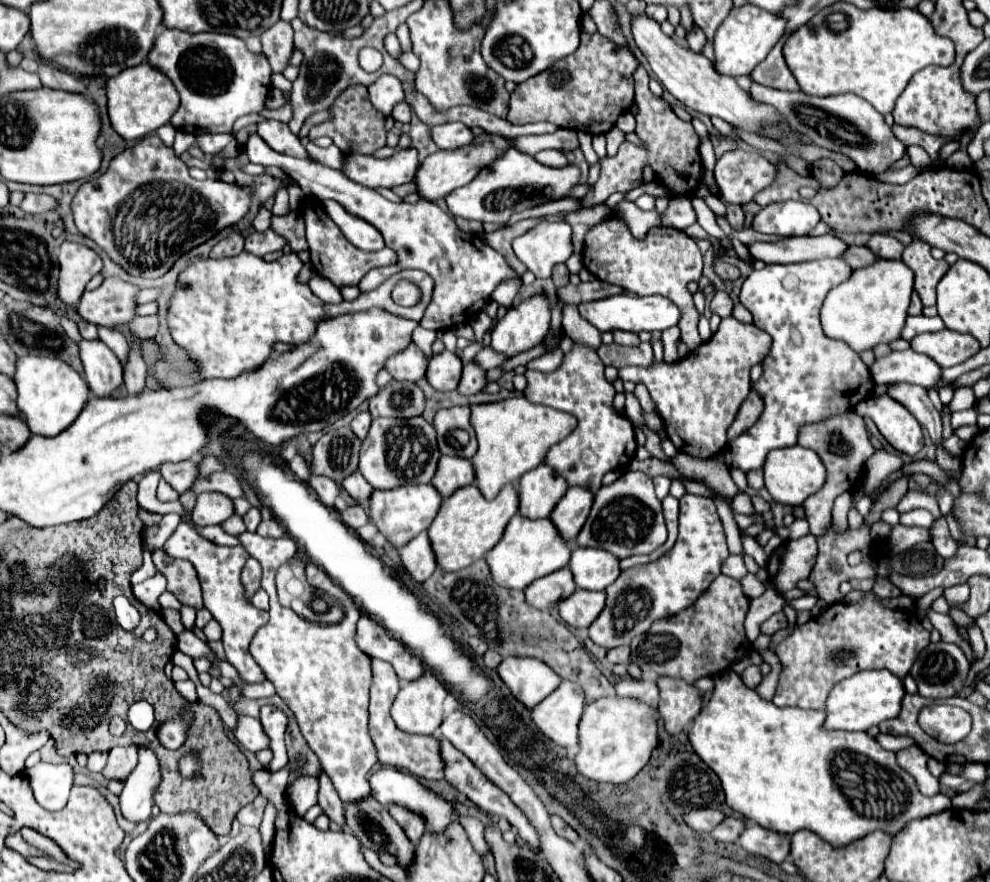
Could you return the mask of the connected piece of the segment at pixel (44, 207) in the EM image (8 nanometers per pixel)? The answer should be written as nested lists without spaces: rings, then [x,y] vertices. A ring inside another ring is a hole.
[[[26,193],[22,203],[20,203],[20,209],[24,213],[30,213],[30,215],[36,215],[36,213],[46,213],[50,209],[56,207],[56,201],[48,195],[36,195],[36,193]]]

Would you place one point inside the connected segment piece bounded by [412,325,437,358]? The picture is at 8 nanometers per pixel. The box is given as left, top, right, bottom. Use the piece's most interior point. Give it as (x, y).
(424, 338)

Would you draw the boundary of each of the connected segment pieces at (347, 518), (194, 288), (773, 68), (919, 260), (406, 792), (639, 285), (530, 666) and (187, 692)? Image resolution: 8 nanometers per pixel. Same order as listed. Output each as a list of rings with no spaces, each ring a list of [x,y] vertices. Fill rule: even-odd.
[[[352,505],[352,507],[344,509],[340,515],[342,515],[340,519],[344,521],[344,525],[350,527],[350,529],[354,529],[354,531],[368,523],[368,513],[366,513],[366,509],[360,507],[360,505]]]
[[[242,251],[236,257],[230,259],[200,259],[196,263],[192,263],[186,271],[182,271],[178,275],[178,283],[174,289],[174,295],[168,303],[168,331],[172,335],[172,339],[176,341],[178,347],[182,347],[190,361],[196,367],[198,379],[210,379],[210,377],[236,377],[242,371],[252,371],[258,369],[264,361],[274,357],[272,345],[274,343],[302,343],[306,341],[306,337],[316,331],[316,323],[328,317],[336,317],[336,315],[344,315],[344,313],[354,313],[354,311],[364,311],[370,307],[382,307],[394,315],[400,317],[408,317],[414,321],[420,321],[430,299],[432,299],[432,291],[434,291],[434,281],[428,273],[424,271],[416,271],[416,269],[404,269],[396,275],[392,275],[388,281],[384,281],[382,285],[378,285],[372,291],[360,293],[354,301],[342,301],[338,305],[328,305],[322,303],[306,283],[300,283],[296,279],[296,275],[300,273],[300,259],[296,253],[290,255],[282,255],[278,261],[266,263],[264,259]],[[400,279],[408,279],[414,281],[420,291],[422,291],[422,301],[414,307],[400,307],[392,301],[390,293],[392,287],[400,281]]]
[[[793,32],[786,33],[780,41],[774,45],[774,49],[768,53],[768,57],[754,67],[754,71],[750,73],[752,81],[762,83],[766,87],[774,87],[774,89],[790,89],[790,81],[794,81],[790,69],[786,67],[786,61],[782,57],[782,45],[786,43],[786,39]]]
[[[912,241],[902,253],[902,261],[914,271],[914,291],[922,299],[924,305],[934,305],[936,303],[936,285],[948,271],[948,263],[936,261],[930,255],[930,245],[924,241]]]
[[[380,767],[378,773],[373,773],[370,776],[369,784],[372,796],[378,799],[378,803],[382,803],[382,805],[398,803],[398,805],[404,805],[406,809],[412,809],[414,813],[420,813],[426,819],[428,829],[432,829],[436,833],[444,831],[452,823],[452,819],[454,819],[454,809],[452,809],[452,805],[448,801],[438,797],[434,791],[422,787],[422,783],[414,775],[402,773],[396,767]]]
[[[610,217],[588,231],[584,265],[592,275],[622,287],[626,293],[658,293],[672,299],[676,305],[680,305],[682,313],[682,319],[678,323],[682,343],[686,343],[692,351],[702,343],[696,329],[700,313],[696,311],[692,293],[686,287],[690,281],[698,281],[702,277],[702,253],[684,231],[672,227],[652,227],[644,239],[636,239],[620,219]]]
[[[506,657],[498,667],[498,675],[528,709],[536,707],[562,683],[558,673],[534,657]]]
[[[186,679],[186,681],[180,681],[180,683],[176,683],[176,687],[178,687],[178,691],[182,693],[182,697],[184,697],[186,701],[190,701],[190,703],[198,701],[198,695],[196,695],[196,685],[194,685],[194,681]]]

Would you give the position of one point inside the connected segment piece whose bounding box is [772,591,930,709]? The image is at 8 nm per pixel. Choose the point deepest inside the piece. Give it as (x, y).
(848, 637)

